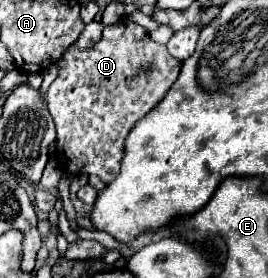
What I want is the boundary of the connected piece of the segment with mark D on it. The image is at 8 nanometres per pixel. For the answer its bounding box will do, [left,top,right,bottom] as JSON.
[46,18,180,184]

